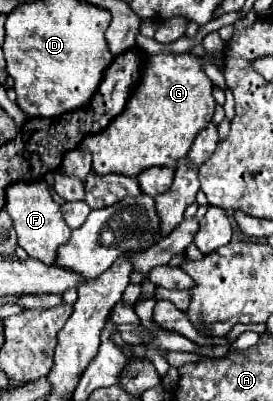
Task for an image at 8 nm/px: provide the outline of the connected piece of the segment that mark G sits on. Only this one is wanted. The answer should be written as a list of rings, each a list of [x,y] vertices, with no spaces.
[[[185,52],[185,54],[155,54],[147,60],[143,74],[141,74],[139,88],[135,88],[135,92],[127,100],[125,110],[103,132],[87,136],[79,144],[79,150],[91,152],[93,172],[99,176],[125,174],[125,176],[135,178],[135,176],[139,176],[139,172],[143,172],[145,168],[151,168],[151,166],[175,168],[177,160],[187,156],[197,132],[201,128],[205,128],[207,122],[211,122],[211,118],[213,118],[215,98],[213,98],[211,90],[213,90],[213,82],[205,76],[201,64],[197,62],[197,58],[193,54],[189,54],[189,52]]]

